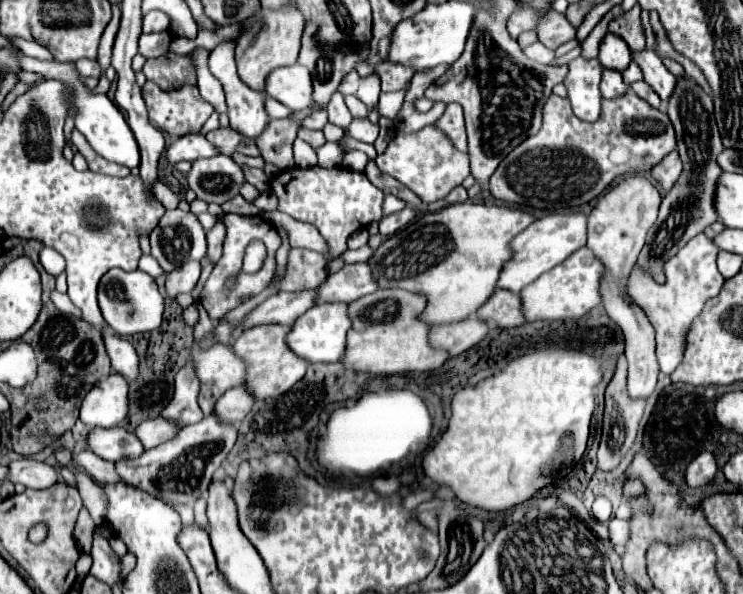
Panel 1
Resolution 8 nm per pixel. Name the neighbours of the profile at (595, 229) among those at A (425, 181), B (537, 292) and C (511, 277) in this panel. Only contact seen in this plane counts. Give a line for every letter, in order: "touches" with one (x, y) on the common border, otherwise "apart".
A: apart
B: touches (602, 272)
C: touches (587, 230)

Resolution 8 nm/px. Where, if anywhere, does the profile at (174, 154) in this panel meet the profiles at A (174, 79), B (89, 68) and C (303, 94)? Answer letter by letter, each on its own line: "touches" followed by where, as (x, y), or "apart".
A: apart
B: apart
C: apart

